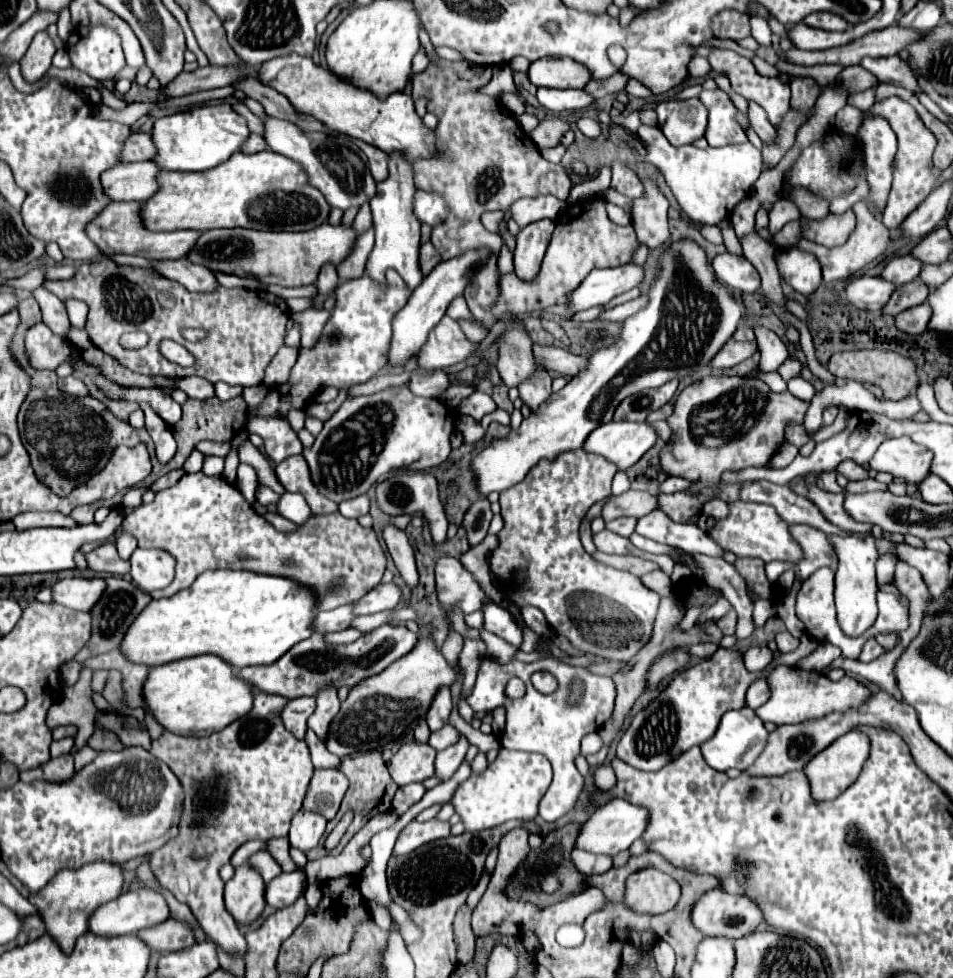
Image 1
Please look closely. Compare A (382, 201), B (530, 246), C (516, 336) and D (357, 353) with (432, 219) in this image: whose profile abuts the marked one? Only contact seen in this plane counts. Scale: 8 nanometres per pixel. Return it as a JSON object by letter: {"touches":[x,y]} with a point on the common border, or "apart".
{"A":{"touches":[413,207]},"B":"apart","C":{"touches":[443,201]},"D":"apart"}

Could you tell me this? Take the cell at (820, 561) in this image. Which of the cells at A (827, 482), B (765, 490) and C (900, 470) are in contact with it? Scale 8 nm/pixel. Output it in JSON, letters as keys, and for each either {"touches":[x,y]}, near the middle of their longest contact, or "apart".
{"A":"apart","B":{"touches":[810,526]},"C":"apart"}

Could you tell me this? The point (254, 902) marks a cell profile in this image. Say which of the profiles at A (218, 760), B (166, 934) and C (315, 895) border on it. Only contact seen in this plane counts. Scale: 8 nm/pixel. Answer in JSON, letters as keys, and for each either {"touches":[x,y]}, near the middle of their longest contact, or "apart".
{"A":{"touches":[225,906]},"B":"apart","C":"apart"}

